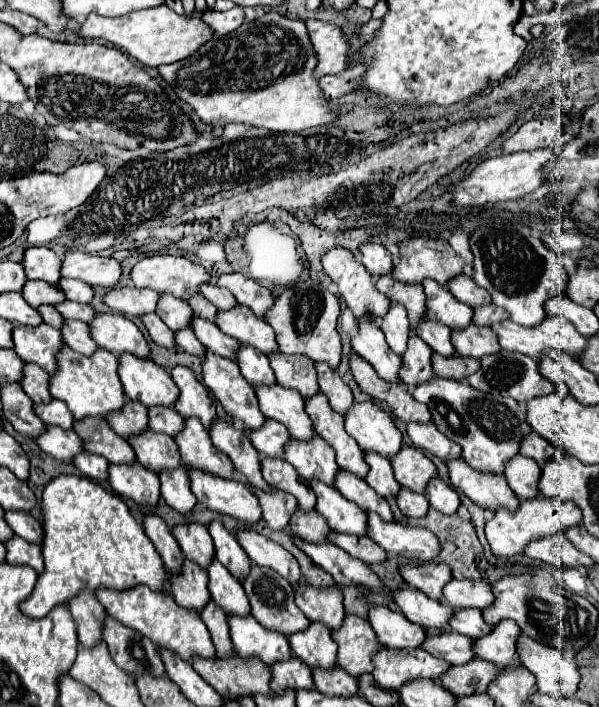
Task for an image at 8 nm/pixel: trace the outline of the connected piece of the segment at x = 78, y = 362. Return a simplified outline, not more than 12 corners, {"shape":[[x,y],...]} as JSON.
{"shape":[[56,354],[48,380],[76,420],[126,402],[118,358]]}

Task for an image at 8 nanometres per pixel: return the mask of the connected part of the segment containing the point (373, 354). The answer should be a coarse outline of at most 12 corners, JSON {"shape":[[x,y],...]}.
{"shape":[[372,318],[358,320],[352,350],[388,382],[400,382],[400,356]]}

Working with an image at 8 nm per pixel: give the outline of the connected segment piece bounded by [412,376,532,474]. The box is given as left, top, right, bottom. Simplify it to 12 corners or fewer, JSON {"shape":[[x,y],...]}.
{"shape":[[430,378],[412,396],[476,470],[502,474],[532,428],[524,408]]}

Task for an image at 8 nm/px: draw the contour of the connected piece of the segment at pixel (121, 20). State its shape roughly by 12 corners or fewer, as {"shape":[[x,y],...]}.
{"shape":[[168,6],[88,16],[102,38],[148,68],[192,56],[212,40],[198,14]]}

